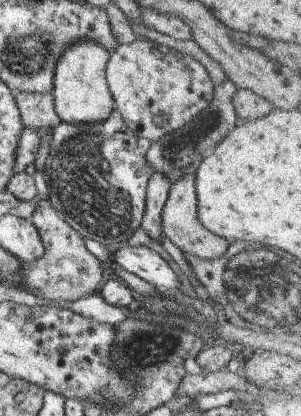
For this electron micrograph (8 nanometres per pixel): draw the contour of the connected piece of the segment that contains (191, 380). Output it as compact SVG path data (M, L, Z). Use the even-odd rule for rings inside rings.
M226 369L208 374L185 372L173 395L193 399L195 395L205 395L222 390L244 390L244 388L246 386L239 372L231 373Z

